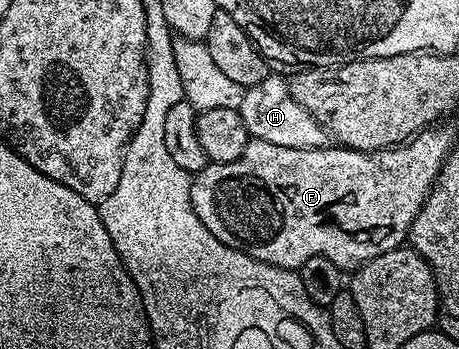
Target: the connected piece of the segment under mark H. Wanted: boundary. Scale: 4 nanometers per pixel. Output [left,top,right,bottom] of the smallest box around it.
[237,74,329,149]

